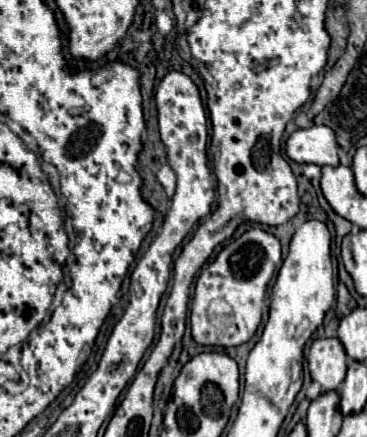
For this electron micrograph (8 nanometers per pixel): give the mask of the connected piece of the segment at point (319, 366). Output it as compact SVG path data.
M339 339L313 341L307 363L311 379L321 385L321 393L339 389L347 371L347 353Z

